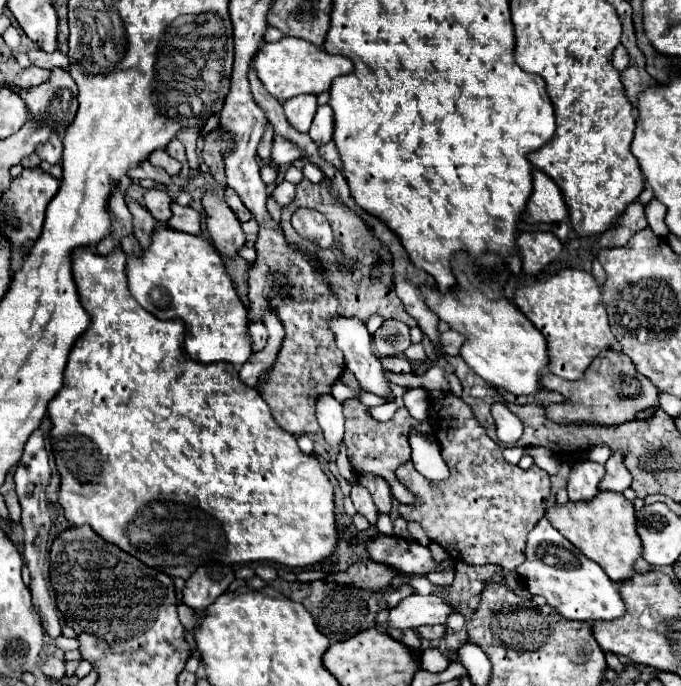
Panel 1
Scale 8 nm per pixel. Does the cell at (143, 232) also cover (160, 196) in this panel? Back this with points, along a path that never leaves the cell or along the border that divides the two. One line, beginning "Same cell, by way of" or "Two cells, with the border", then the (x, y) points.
Two cells, with the border (141, 202), (143, 207), (146, 207), (146, 210), (148, 210), (148, 212), (156, 219), (158, 226)

